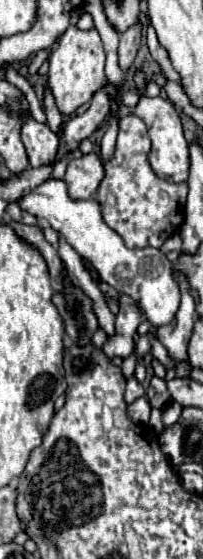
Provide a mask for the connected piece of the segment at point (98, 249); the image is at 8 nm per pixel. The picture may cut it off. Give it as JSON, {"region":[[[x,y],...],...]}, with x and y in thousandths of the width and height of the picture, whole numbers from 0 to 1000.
{"region":[[[241,320],[143,349],[123,349],[94,360],[94,370],[172,385],[182,392],[232,395],[291,420],[310,420],[409,463],[458,470],[527,510],[567,513],[586,524],[655,531],[754,585],[823,581],[862,567],[862,556],[882,549],[882,506],[823,456],[754,442],[626,445],[606,428],[517,403],[478,356],[360,360],[330,349],[320,324]]]}

